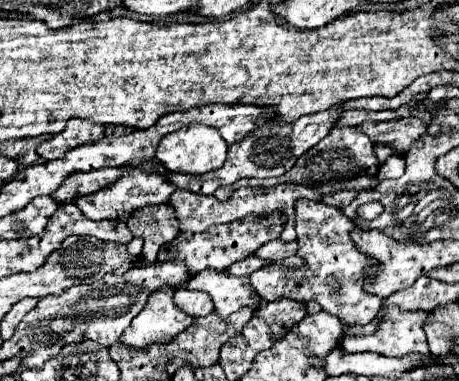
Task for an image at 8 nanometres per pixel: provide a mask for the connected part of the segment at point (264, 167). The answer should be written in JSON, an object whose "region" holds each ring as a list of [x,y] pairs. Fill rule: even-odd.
{"region":[[[333,105],[329,111],[323,113],[313,113],[307,117],[301,117],[293,123],[277,123],[277,125],[265,125],[265,127],[257,127],[257,131],[253,131],[253,135],[245,135],[245,139],[241,143],[233,143],[229,147],[229,155],[227,155],[227,163],[217,169],[217,171],[209,171],[205,175],[181,175],[181,173],[173,173],[169,175],[169,183],[173,183],[175,187],[193,191],[193,193],[203,193],[209,195],[215,189],[223,187],[223,185],[233,185],[235,181],[243,179],[243,177],[255,177],[255,179],[263,179],[263,177],[281,177],[285,171],[289,171],[289,167],[293,167],[293,163],[311,147],[315,147],[323,137],[329,135],[329,131],[333,129],[333,125],[341,119],[343,115],[343,107]]]}

